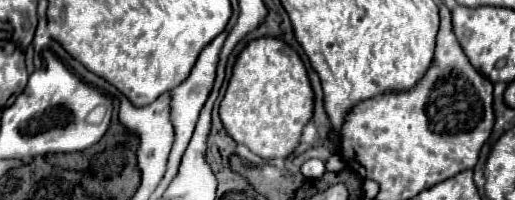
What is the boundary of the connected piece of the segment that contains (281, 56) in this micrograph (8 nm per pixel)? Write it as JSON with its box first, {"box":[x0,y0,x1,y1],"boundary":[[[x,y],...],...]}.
{"box":[220,38,314,158],"boundary":[[[280,38],[252,40],[240,52],[228,90],[220,102],[220,118],[226,132],[238,144],[254,144],[252,150],[262,158],[288,158],[298,148],[302,130],[312,116],[314,92],[296,50]]]}

